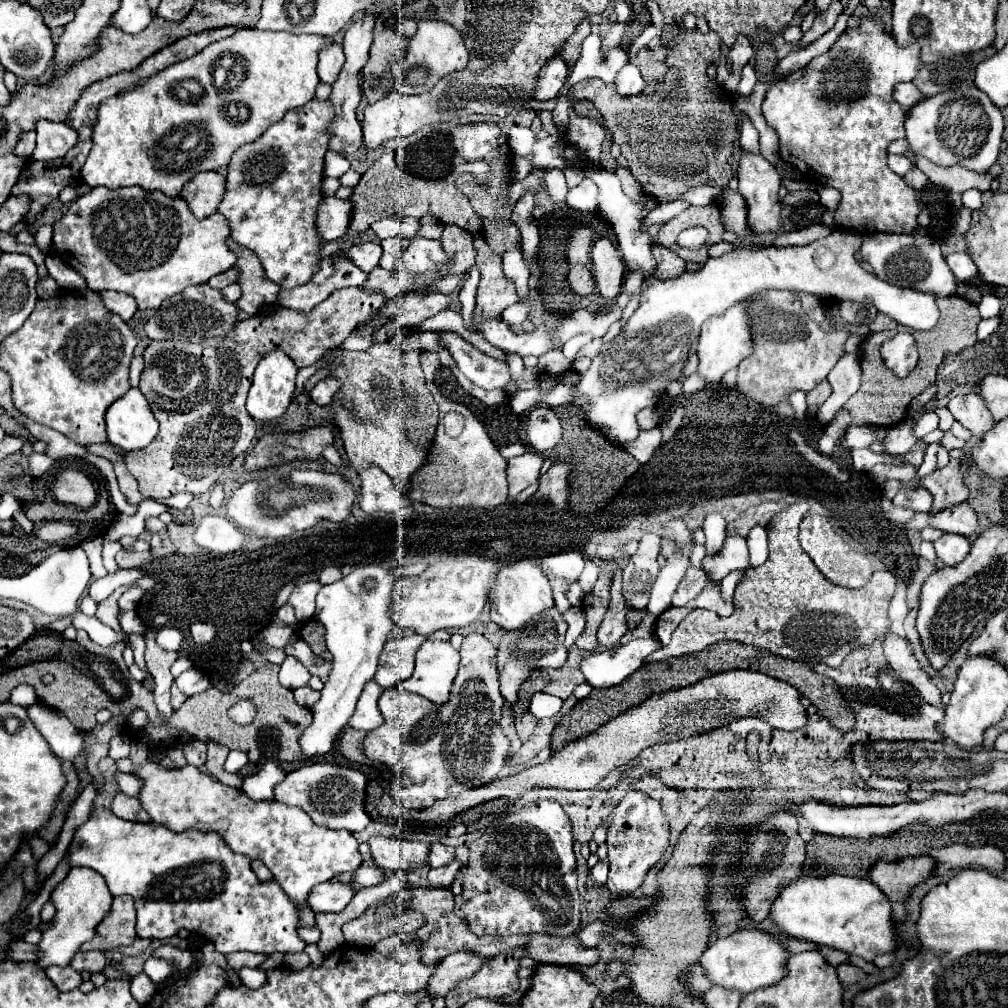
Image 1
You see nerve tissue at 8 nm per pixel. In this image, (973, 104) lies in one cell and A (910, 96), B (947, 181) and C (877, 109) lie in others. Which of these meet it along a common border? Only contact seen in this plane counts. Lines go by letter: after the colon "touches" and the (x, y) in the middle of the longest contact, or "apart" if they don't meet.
A: touches (915, 104)
B: touches (968, 168)
C: touches (904, 124)

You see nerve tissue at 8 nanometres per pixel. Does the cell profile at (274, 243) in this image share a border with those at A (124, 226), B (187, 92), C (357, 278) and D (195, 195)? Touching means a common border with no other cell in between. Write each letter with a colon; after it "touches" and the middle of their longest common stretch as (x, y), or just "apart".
A: touches (228, 221)
B: touches (265, 131)
C: touches (307, 282)
D: touches (225, 192)

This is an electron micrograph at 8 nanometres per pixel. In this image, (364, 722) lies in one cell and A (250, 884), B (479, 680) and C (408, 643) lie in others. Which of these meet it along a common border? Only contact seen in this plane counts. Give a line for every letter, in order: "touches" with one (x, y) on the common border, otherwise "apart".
A: apart
B: touches (380, 712)
C: touches (378, 684)

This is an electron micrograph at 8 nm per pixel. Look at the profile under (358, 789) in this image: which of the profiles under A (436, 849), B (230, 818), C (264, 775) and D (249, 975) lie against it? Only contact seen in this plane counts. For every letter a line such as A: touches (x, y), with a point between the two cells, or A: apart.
A: apart
B: touches (311, 816)
C: touches (278, 783)
D: apart

